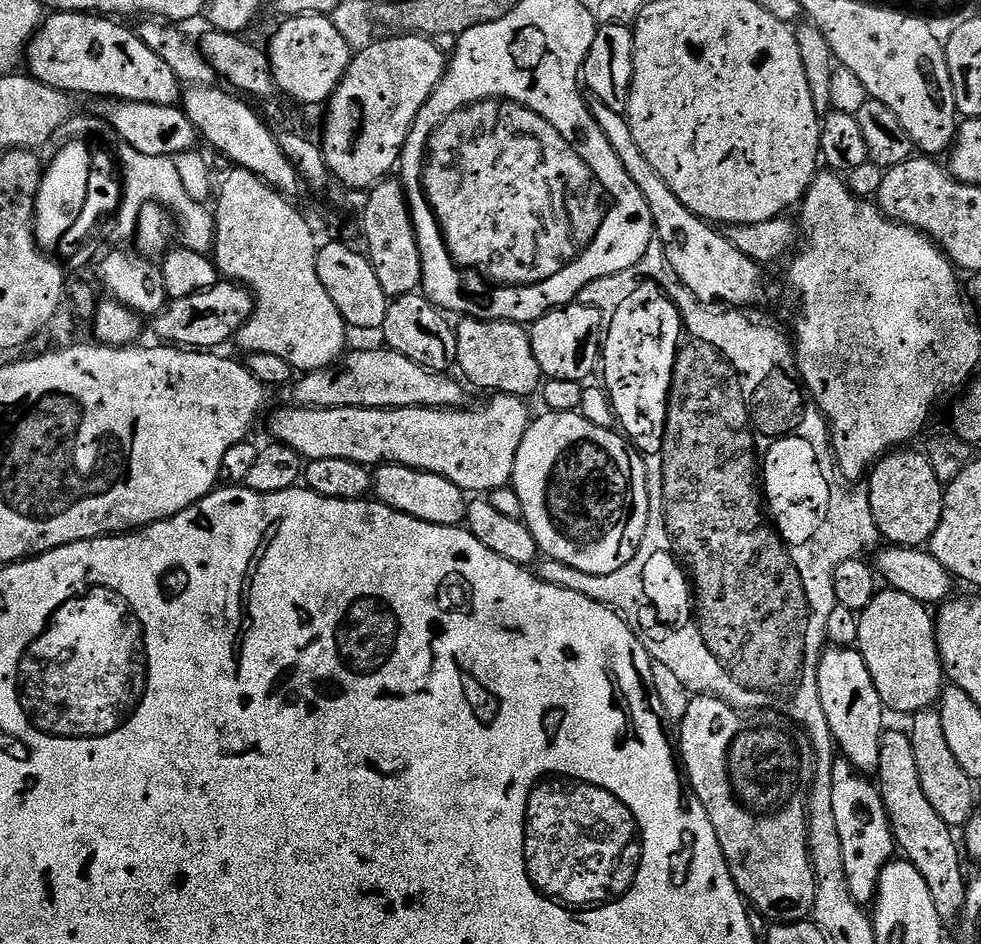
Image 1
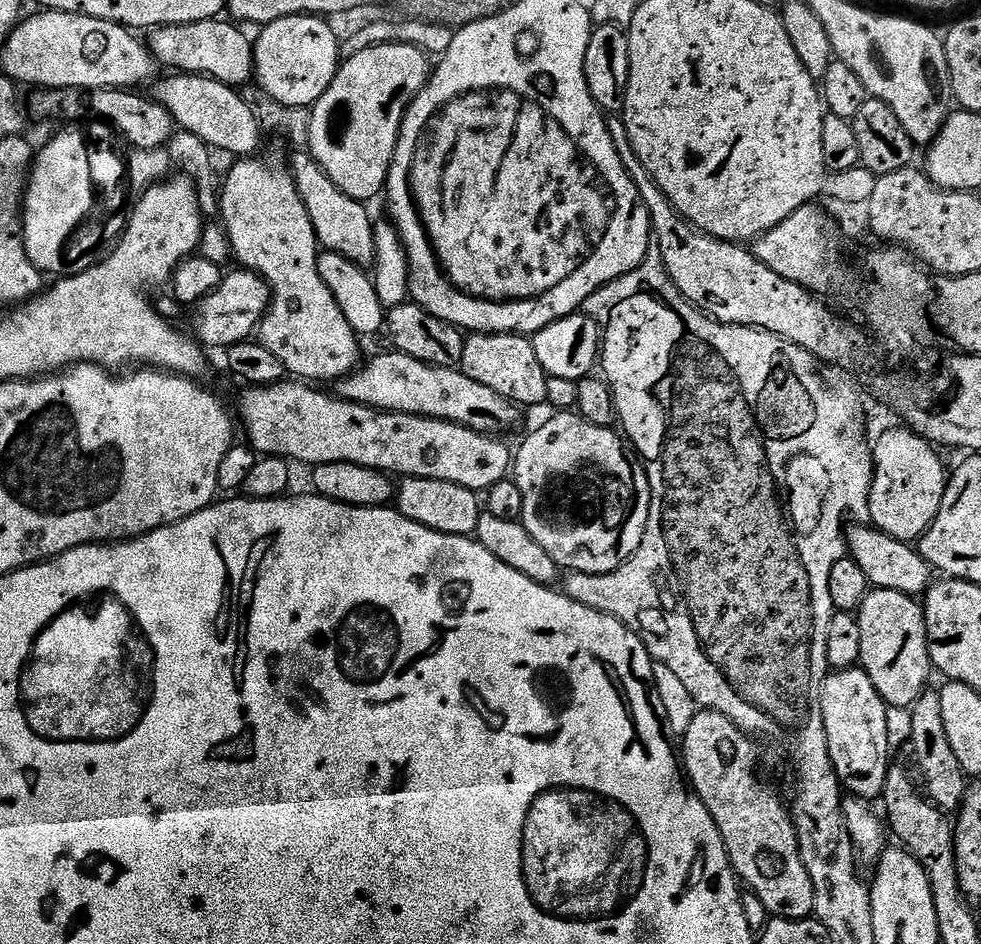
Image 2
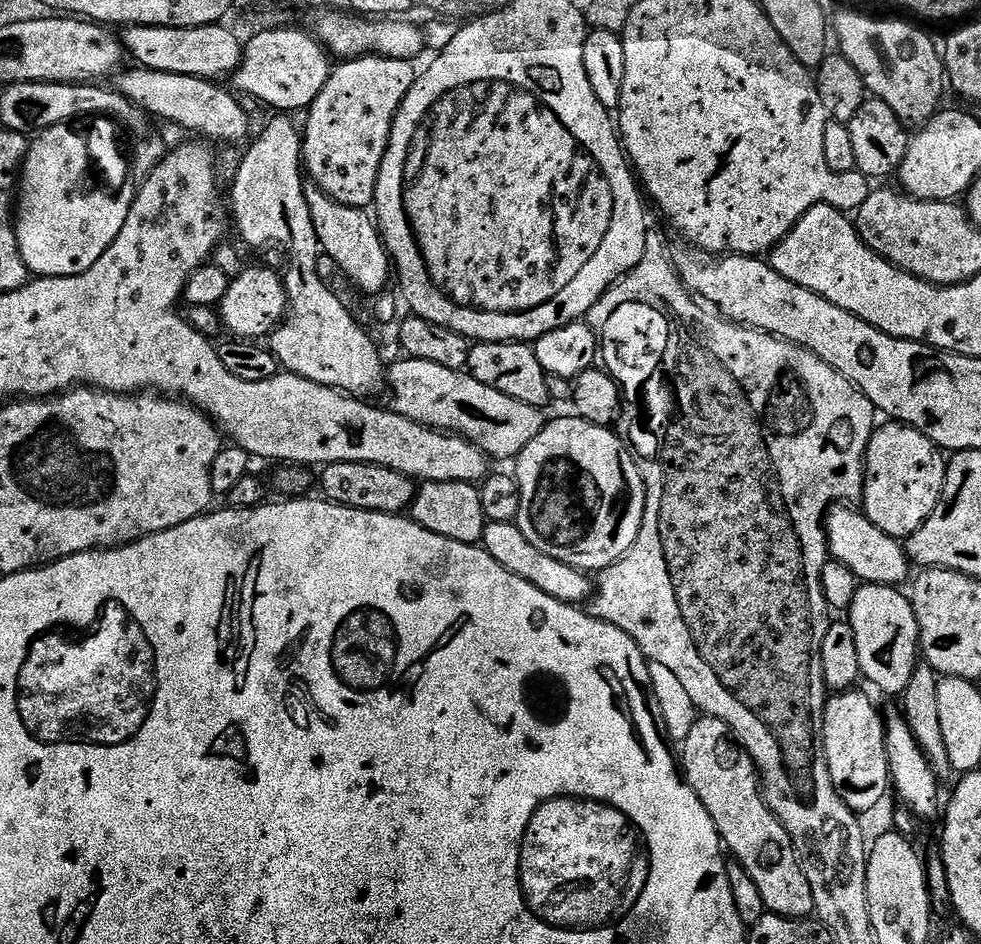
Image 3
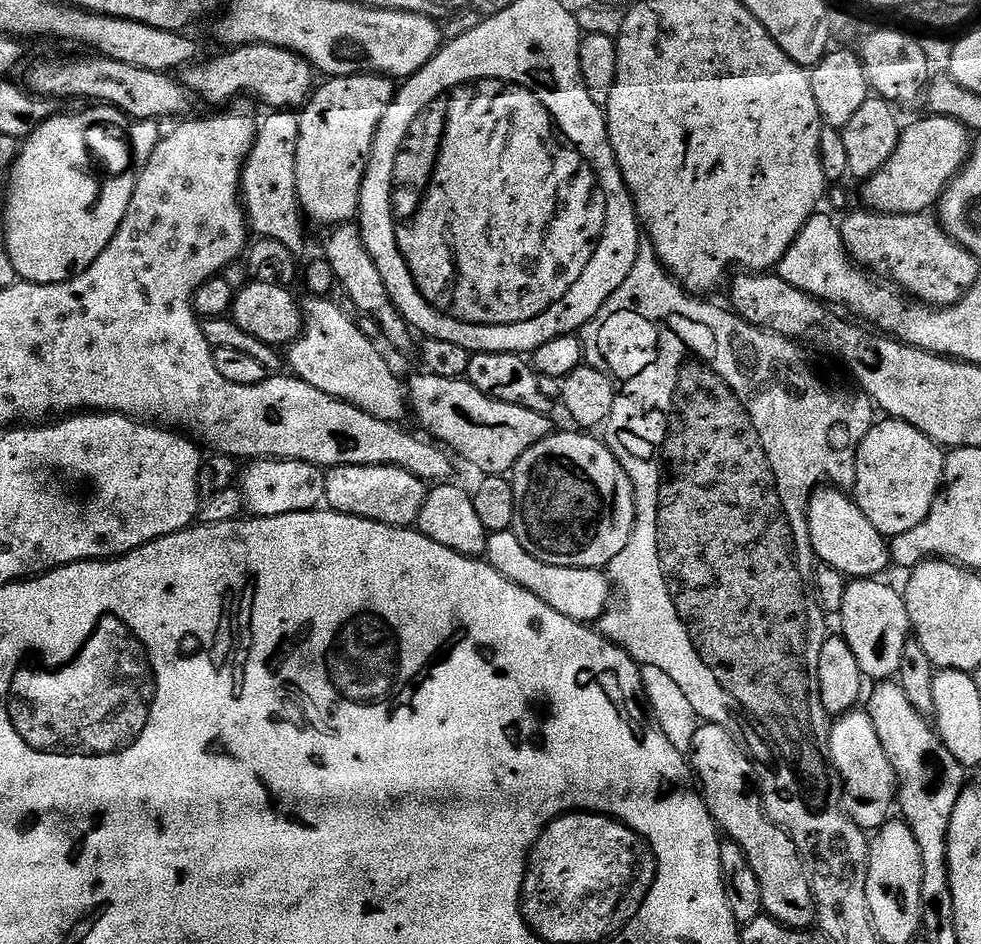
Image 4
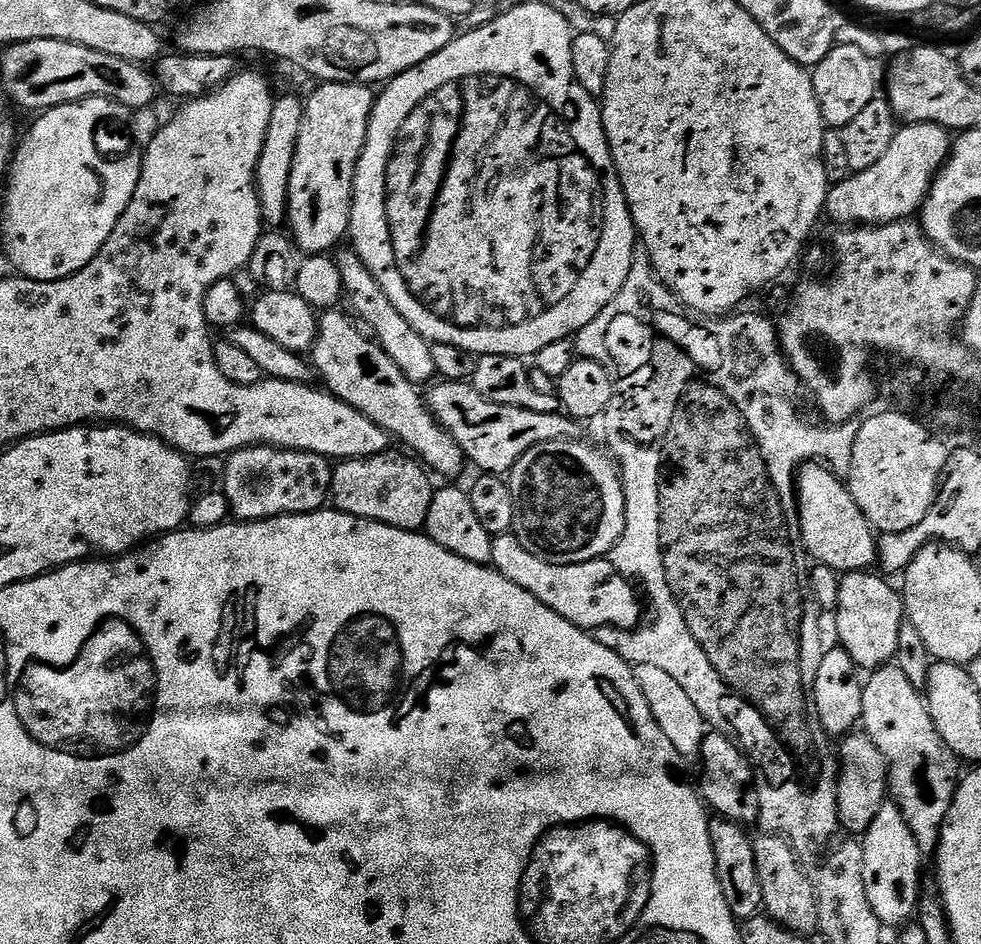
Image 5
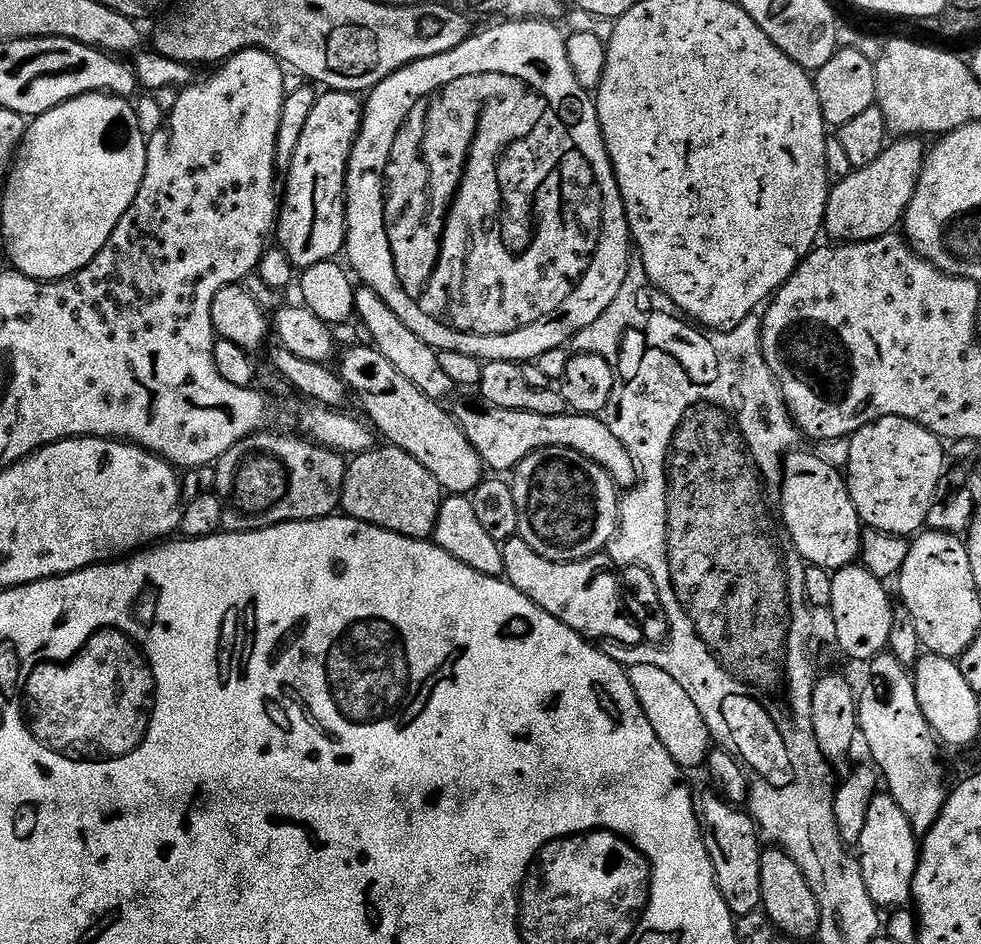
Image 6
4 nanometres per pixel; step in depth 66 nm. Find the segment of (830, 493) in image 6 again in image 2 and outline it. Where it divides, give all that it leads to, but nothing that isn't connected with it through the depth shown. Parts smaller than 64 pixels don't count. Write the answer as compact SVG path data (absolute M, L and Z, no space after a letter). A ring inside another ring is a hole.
M852 526L846 532L846 548L851 559L862 566L869 585L873 589L885 588L901 592L913 598L923 597L934 580L933 569L920 556L911 543L890 538L875 526Z

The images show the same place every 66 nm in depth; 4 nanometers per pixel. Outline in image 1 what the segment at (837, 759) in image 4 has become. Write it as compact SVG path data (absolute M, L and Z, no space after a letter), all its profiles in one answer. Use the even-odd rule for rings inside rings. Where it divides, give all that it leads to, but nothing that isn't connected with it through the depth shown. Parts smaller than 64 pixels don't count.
M825 647L818 666L818 694L839 755L849 760L857 772L875 773L886 731L886 709L859 650L855 647Z

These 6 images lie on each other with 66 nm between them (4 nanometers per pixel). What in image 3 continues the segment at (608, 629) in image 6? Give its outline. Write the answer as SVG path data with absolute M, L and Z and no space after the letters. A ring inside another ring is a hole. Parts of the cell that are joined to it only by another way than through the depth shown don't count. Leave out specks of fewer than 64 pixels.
M515 522L485 523L482 547L496 567L510 570L512 576L517 576L525 584L538 586L538 590L550 594L550 598L558 598L563 604L580 606L593 595L593 581L581 569L571 568L566 562L558 562L558 558L550 558L550 554L542 554L542 550L530 546L530 542L526 542L526 534L522 534Z

